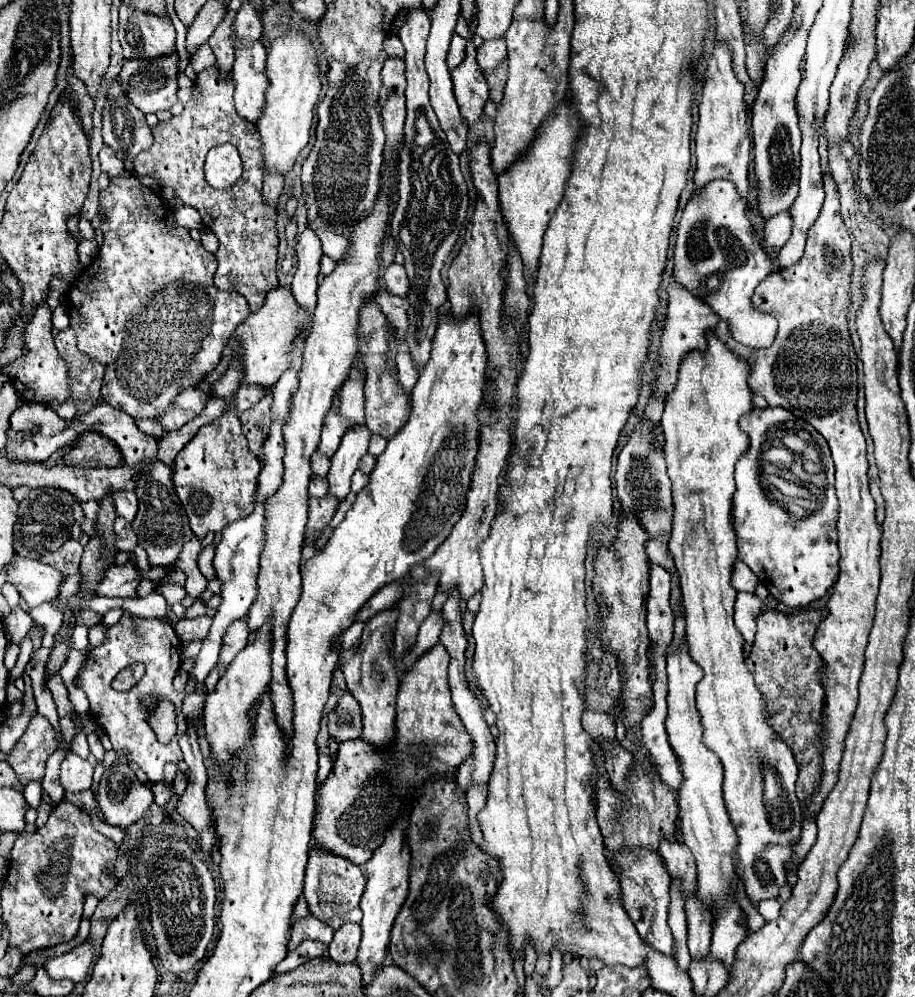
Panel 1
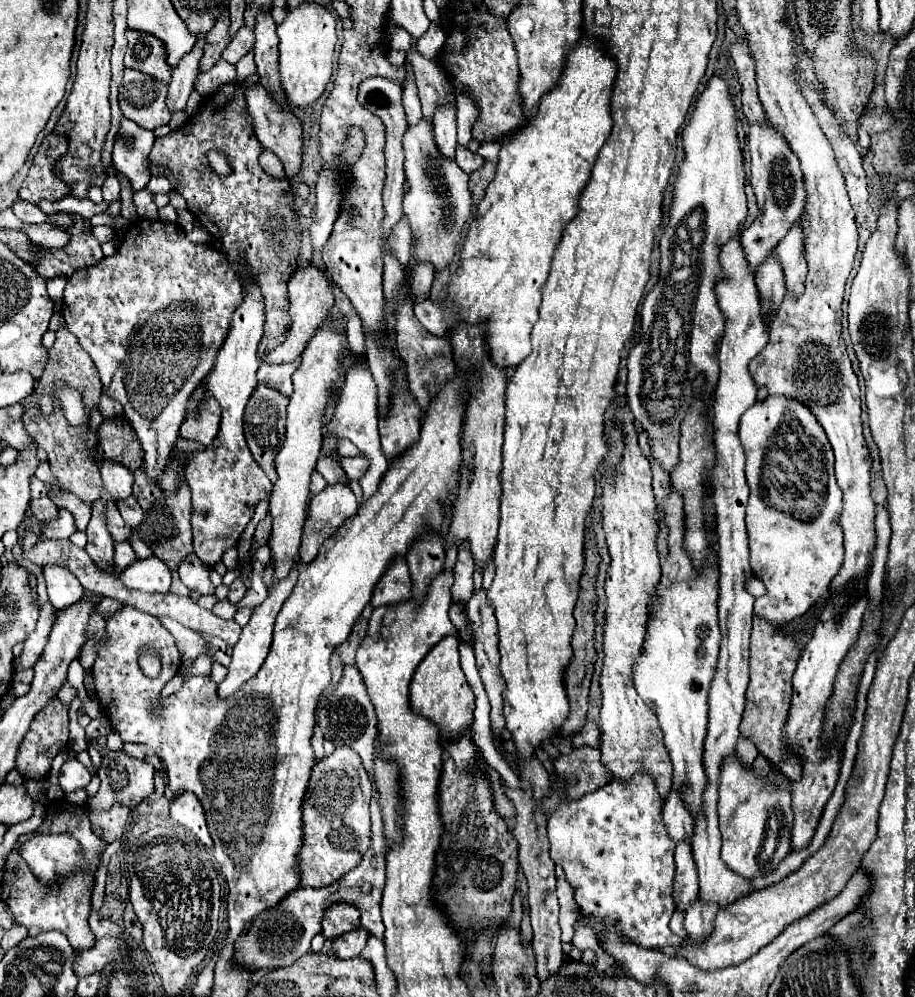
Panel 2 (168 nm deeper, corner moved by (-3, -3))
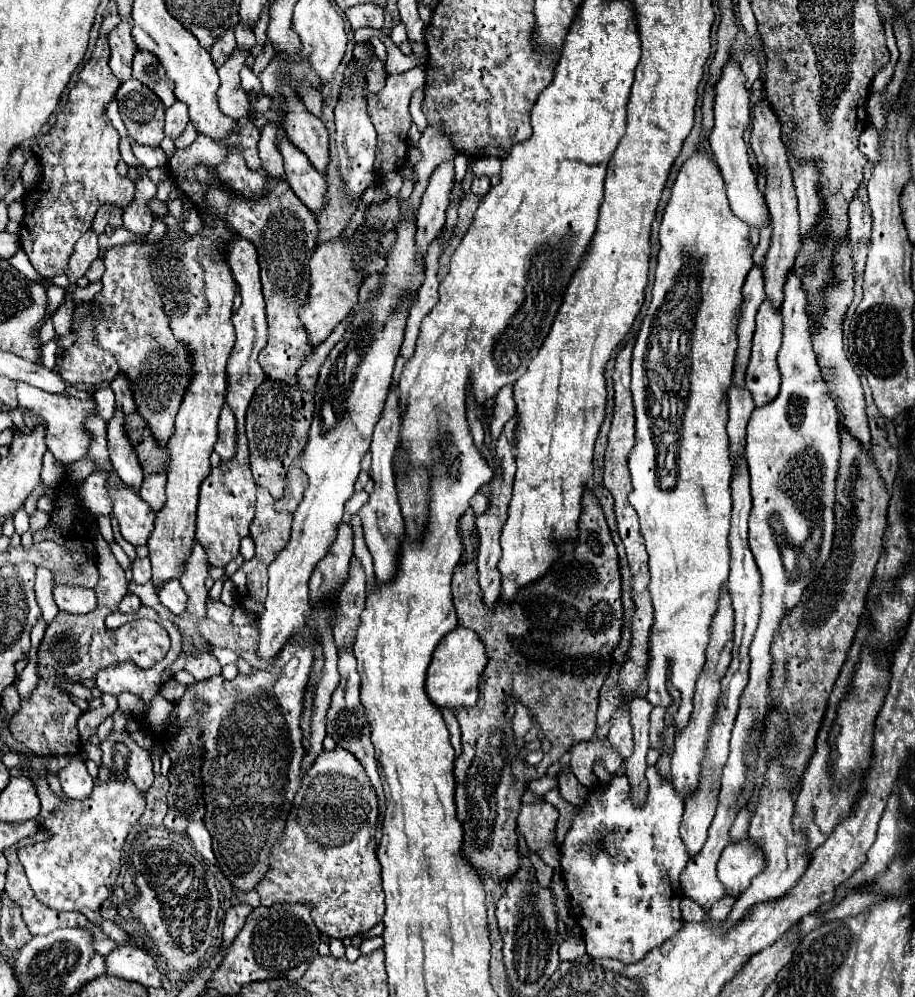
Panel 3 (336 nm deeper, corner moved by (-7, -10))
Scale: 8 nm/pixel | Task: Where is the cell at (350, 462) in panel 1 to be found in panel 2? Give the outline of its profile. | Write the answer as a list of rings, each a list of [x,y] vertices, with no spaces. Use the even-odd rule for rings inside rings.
[[[348,480],[330,484],[324,492],[312,496],[300,548],[302,564],[310,564],[316,558],[322,542],[330,538],[344,524],[346,518],[354,516],[356,510],[358,500],[350,490]]]

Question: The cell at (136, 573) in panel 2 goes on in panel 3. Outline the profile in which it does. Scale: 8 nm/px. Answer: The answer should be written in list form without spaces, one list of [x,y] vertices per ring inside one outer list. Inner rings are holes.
[[[176,579],[166,583],[166,585],[162,585],[162,587],[158,587],[156,593],[158,593],[162,605],[166,605],[174,615],[184,613],[188,599],[186,599],[186,593],[184,593],[184,589],[180,587],[180,583]]]

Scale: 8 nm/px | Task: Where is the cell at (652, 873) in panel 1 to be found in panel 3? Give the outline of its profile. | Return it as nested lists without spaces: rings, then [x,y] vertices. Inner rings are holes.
[[[656,767],[646,771],[650,789],[646,803],[636,807],[630,797],[630,785],[624,775],[614,777],[602,791],[592,791],[582,811],[574,817],[570,831],[562,843],[562,875],[572,897],[572,911],[582,929],[586,953],[592,957],[610,957],[622,961],[622,929],[624,941],[632,941],[632,961],[640,961],[650,949],[660,947],[666,939],[682,929],[680,901],[680,873],[684,871],[690,855],[680,839],[680,821],[684,813],[684,799],[678,799],[674,785],[662,779]]]

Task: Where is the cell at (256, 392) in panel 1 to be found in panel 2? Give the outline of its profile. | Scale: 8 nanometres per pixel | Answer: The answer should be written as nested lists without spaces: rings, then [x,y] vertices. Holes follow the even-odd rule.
[[[298,362],[292,364],[282,364],[282,366],[268,366],[268,364],[260,364],[260,370],[256,374],[258,384],[270,384],[272,388],[276,388],[278,392],[282,392],[284,396],[290,396],[292,392],[292,374],[294,368],[298,368]]]

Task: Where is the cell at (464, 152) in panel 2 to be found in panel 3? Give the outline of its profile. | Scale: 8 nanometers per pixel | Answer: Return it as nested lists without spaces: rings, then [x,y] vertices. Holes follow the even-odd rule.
[[[476,177],[472,179],[472,193],[478,197],[478,199],[484,199],[486,193],[490,189],[490,179],[488,177]]]

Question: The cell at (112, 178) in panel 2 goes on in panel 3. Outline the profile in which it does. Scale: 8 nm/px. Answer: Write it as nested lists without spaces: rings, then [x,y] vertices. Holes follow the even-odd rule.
[[[106,205],[106,207],[98,209],[90,229],[94,233],[102,235],[102,233],[106,233],[106,227],[112,227],[112,229],[120,229],[122,227],[122,209],[112,207],[112,205]]]

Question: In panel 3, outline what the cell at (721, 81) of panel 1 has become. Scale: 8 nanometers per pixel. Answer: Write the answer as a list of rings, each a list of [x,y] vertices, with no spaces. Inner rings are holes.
[[[696,151],[694,157],[690,157],[672,187],[672,197],[666,205],[664,219],[660,225],[660,257],[658,257],[658,267],[656,267],[656,281],[652,287],[652,303],[648,307],[648,313],[642,321],[636,345],[634,345],[634,357],[632,357],[632,397],[634,397],[634,407],[636,407],[636,445],[630,453],[628,467],[632,475],[632,493],[630,493],[630,503],[636,509],[642,525],[642,535],[646,541],[646,549],[650,555],[650,595],[654,603],[654,625],[650,633],[650,663],[648,663],[648,701],[656,707],[668,707],[672,703],[672,697],[668,695],[666,683],[672,681],[672,685],[682,693],[682,703],[680,709],[676,711],[676,727],[684,729],[690,715],[692,715],[692,697],[694,697],[694,687],[696,679],[702,671],[702,665],[706,661],[704,651],[708,647],[710,639],[710,623],[712,617],[718,609],[718,595],[722,585],[728,579],[730,571],[730,547],[728,547],[728,529],[730,529],[730,511],[732,511],[732,499],[730,499],[730,481],[732,481],[732,463],[730,463],[730,447],[728,447],[728,435],[726,435],[726,395],[732,385],[732,369],[734,369],[734,357],[736,357],[736,347],[738,347],[738,337],[736,337],[736,327],[738,327],[738,315],[740,315],[740,303],[742,303],[742,285],[746,281],[746,275],[750,271],[752,263],[752,245],[748,241],[748,231],[750,227],[740,221],[728,207],[726,191],[724,191],[724,181],[718,171],[718,165],[710,159],[708,151]],[[672,667],[672,677],[666,675],[666,669]]]

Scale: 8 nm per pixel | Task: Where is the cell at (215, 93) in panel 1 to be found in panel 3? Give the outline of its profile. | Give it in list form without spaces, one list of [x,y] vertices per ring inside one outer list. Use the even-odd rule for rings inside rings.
[[[248,117],[238,121],[240,131],[226,139],[226,143],[216,143],[206,135],[198,135],[198,139],[188,149],[178,149],[174,157],[168,161],[170,179],[174,185],[192,199],[198,211],[214,211],[216,217],[224,219],[228,227],[238,233],[240,237],[252,241],[258,251],[260,263],[260,279],[262,279],[262,295],[266,299],[266,319],[268,319],[268,345],[260,351],[260,365],[270,379],[280,379],[290,385],[298,385],[298,369],[302,367],[304,359],[314,351],[306,343],[308,335],[298,319],[298,307],[306,303],[306,295],[310,289],[310,269],[308,259],[316,249],[318,237],[318,223],[314,215],[306,209],[304,203],[292,193],[290,185],[282,179],[272,181],[272,189],[260,201],[248,201],[236,197],[232,191],[222,191],[222,187],[210,187],[208,191],[202,189],[200,183],[194,179],[194,165],[204,163],[216,167],[226,155],[228,145],[236,145],[238,151],[244,155],[250,169],[260,171],[260,157],[258,157],[258,139],[260,131],[250,123]]]

